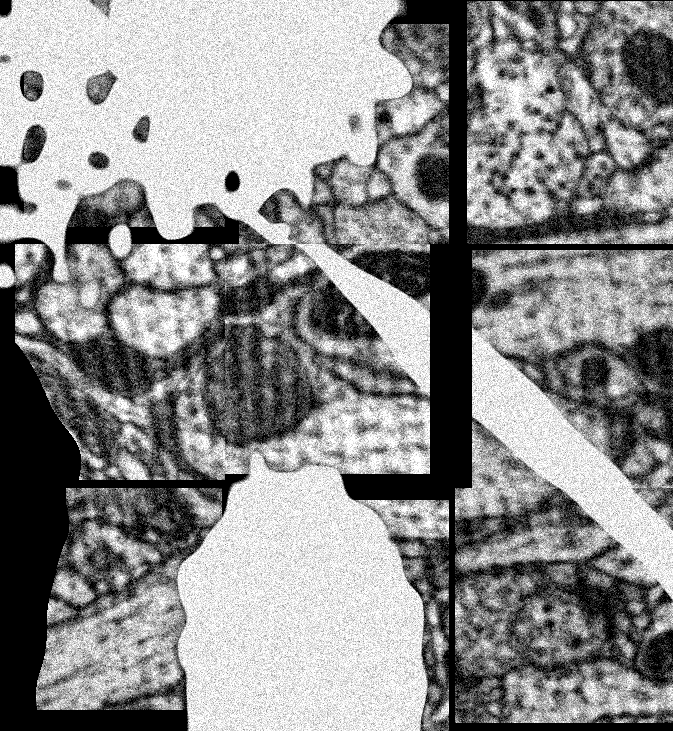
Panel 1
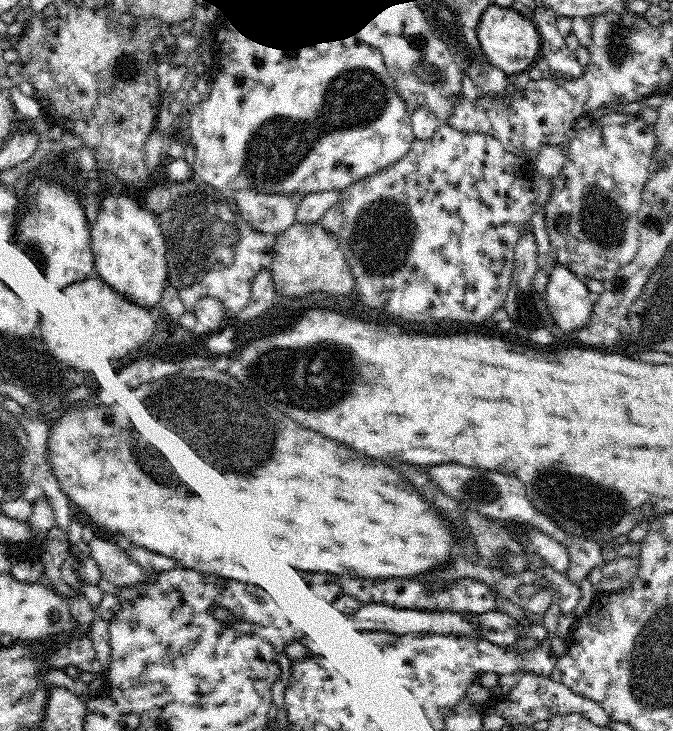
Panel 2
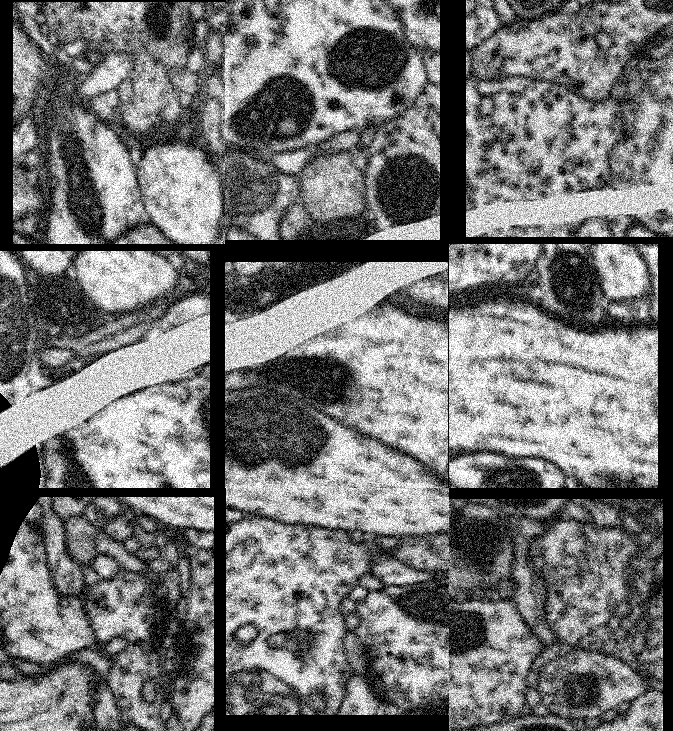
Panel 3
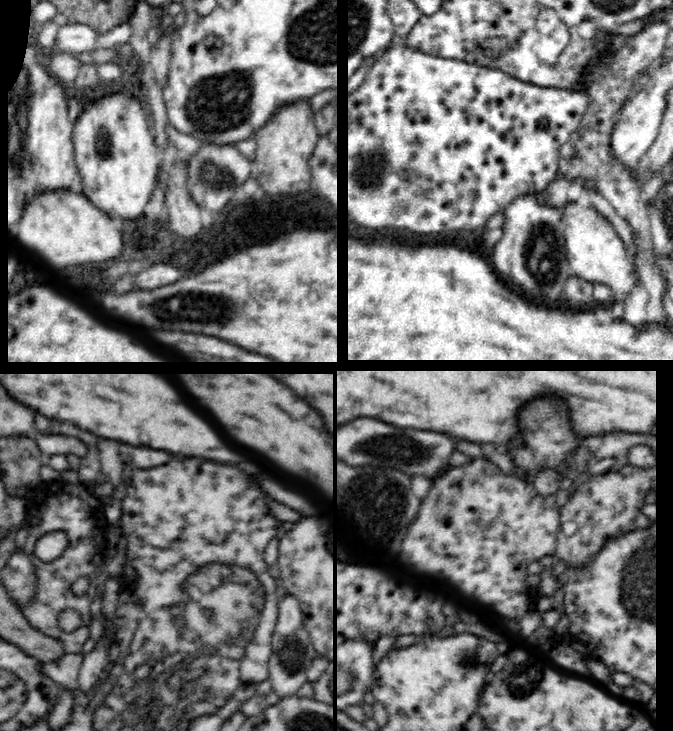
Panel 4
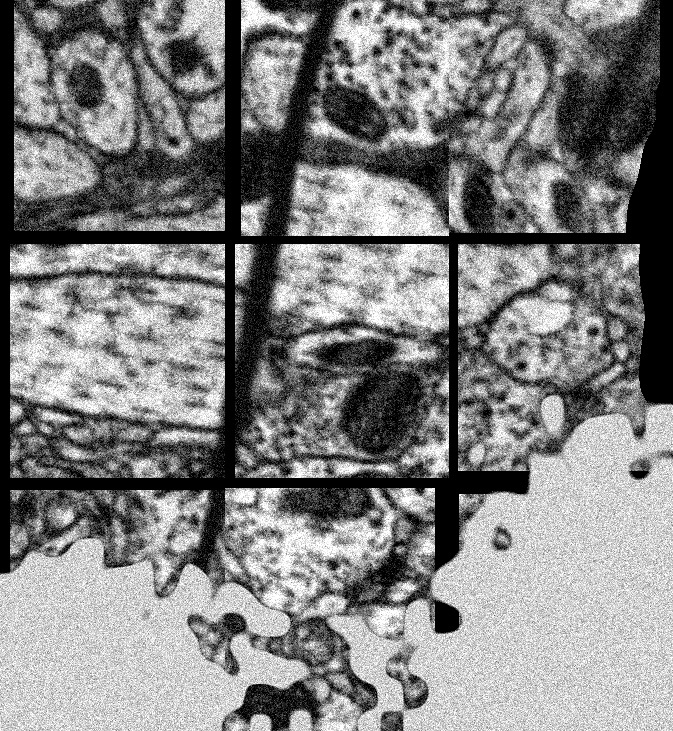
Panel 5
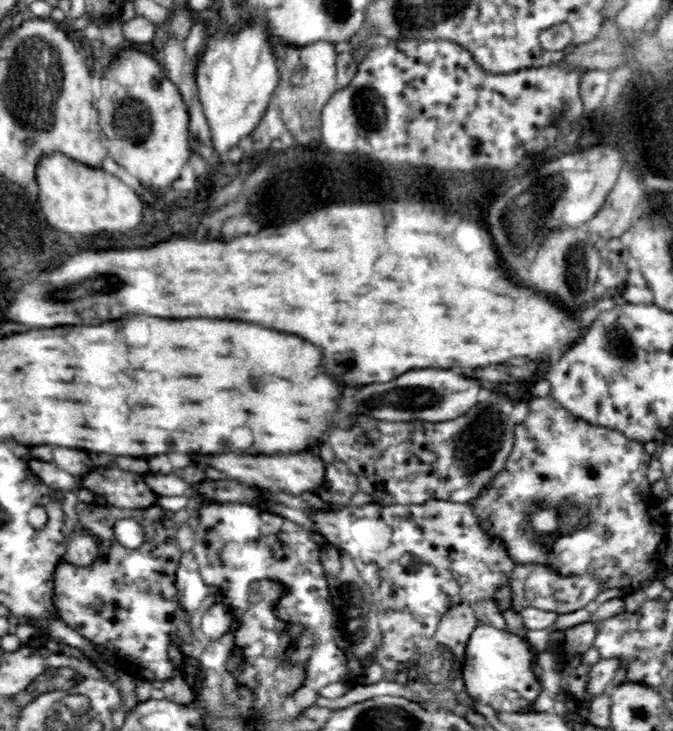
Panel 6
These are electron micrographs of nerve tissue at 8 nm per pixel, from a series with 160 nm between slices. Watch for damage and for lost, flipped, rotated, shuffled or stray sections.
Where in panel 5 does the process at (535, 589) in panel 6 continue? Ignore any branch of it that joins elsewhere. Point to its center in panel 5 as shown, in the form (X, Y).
(424, 549)

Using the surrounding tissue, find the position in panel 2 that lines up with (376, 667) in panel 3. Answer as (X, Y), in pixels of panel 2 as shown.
(282, 727)

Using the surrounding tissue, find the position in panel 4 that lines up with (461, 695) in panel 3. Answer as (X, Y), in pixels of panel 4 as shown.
(393, 616)

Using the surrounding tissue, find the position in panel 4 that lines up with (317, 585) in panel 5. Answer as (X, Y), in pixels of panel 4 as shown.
(359, 608)

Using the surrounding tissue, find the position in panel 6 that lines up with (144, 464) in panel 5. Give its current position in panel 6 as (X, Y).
(206, 507)

